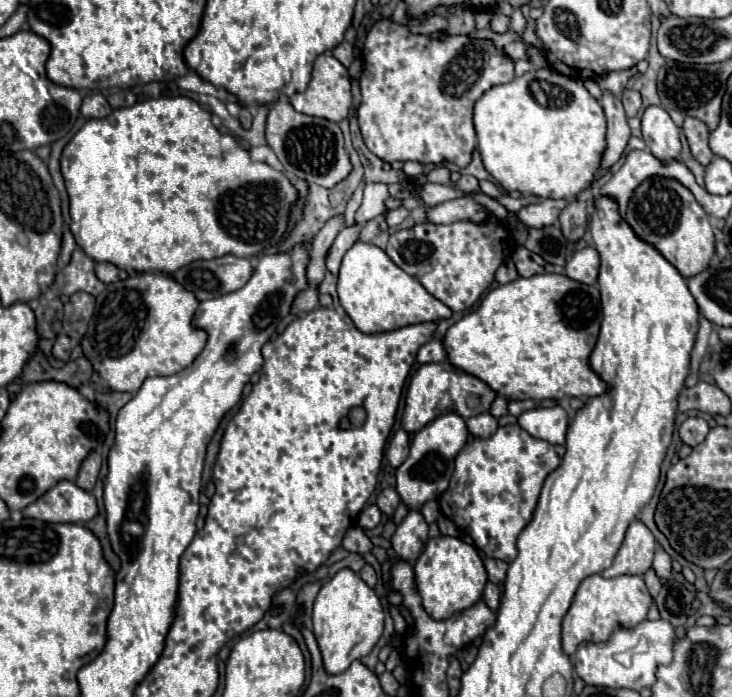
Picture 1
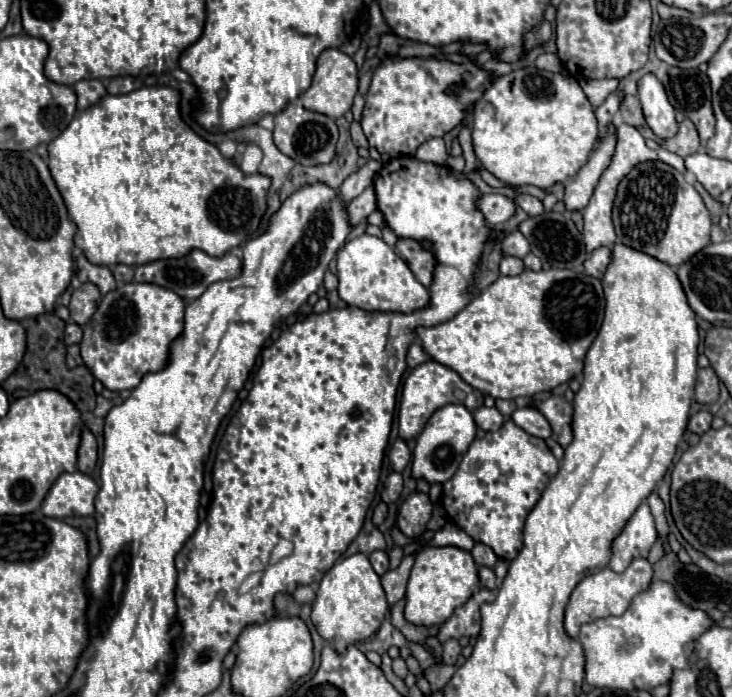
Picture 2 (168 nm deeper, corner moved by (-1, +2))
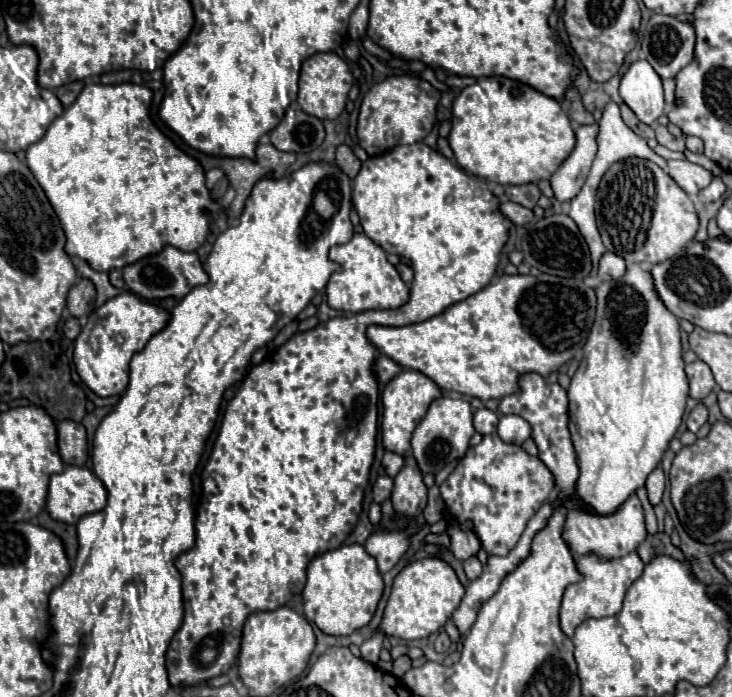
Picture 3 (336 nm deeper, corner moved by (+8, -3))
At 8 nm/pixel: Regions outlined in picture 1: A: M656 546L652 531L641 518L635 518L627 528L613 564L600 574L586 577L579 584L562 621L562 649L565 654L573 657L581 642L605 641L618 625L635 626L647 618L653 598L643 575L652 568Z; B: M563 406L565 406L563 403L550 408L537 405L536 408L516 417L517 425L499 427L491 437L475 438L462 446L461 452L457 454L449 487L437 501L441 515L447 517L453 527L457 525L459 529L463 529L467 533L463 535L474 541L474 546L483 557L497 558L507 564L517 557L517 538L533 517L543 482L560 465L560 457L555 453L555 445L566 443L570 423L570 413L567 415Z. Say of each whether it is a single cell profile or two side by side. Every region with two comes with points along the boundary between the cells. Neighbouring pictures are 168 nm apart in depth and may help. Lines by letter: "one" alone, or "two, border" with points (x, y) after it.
A: two, border (599, 574), (605, 577), (621, 574), (640, 574), (642, 576)
B: two, border (518, 423), (532, 436), (546, 440), (554, 446)

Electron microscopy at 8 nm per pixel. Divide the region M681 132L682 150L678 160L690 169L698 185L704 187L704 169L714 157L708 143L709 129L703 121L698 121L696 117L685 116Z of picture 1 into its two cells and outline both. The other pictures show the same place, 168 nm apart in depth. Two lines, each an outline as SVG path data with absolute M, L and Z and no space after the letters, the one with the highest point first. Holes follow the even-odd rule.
M685 116L685 121L681 127L682 134L687 137L691 155L697 159L701 166L709 165L714 154L709 148L709 129L703 121L698 121L696 117Z
M684 134L681 135L681 144L682 144L682 150L680 152L680 155L678 157L678 160L680 160L695 176L695 181L698 183L699 186L704 187L705 183L705 166L701 166L701 164L691 155L691 149L689 149L689 144L687 143L687 137L685 137Z

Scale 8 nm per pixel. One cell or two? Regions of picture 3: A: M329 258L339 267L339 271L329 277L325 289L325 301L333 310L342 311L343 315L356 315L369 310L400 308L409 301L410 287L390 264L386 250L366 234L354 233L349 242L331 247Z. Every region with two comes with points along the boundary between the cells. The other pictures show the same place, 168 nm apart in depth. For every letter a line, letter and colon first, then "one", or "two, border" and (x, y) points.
A: one

